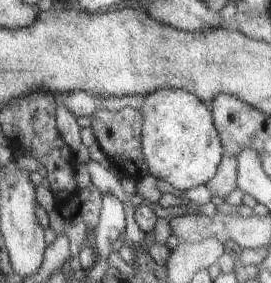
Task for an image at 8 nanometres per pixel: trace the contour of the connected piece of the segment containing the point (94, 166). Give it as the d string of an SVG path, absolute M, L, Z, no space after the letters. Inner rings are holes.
M89 159L84 163L86 172L90 176L90 183L94 185L101 194L112 194L120 202L131 202L135 207L142 202L142 196L134 193L133 195L125 193L120 187L117 172L112 168L104 168L101 162Z

